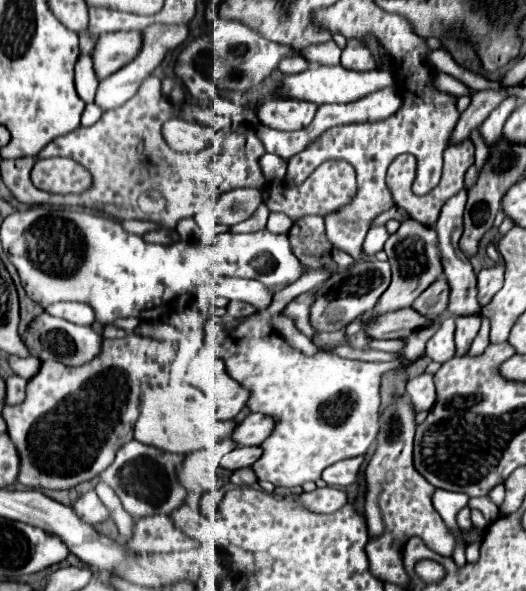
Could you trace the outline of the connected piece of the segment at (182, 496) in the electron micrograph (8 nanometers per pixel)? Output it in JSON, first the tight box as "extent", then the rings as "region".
{"extent":[100,440,186,518],"region":[[[130,440],[118,450],[116,460],[100,474],[100,480],[116,492],[124,510],[132,514],[132,518],[172,514],[186,500],[186,490],[180,486],[176,476],[176,468],[180,460],[184,460],[184,456],[162,452],[154,446],[146,446],[140,444],[138,440]]]}

